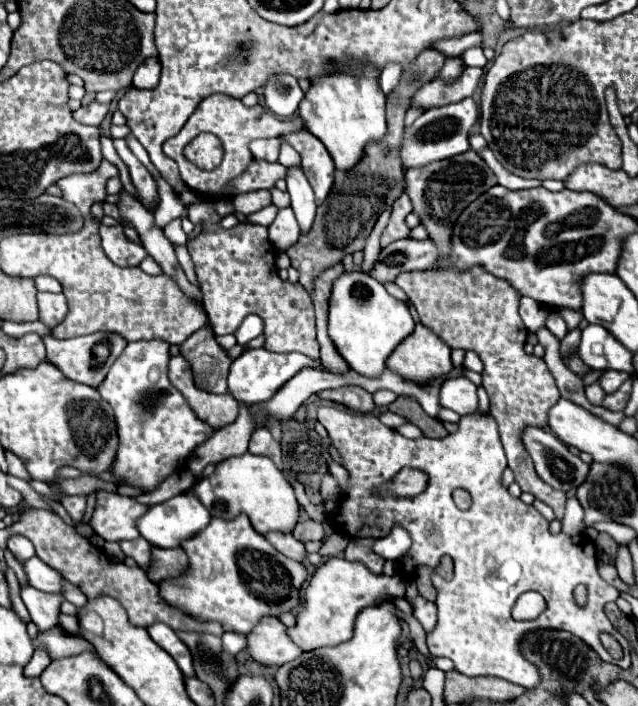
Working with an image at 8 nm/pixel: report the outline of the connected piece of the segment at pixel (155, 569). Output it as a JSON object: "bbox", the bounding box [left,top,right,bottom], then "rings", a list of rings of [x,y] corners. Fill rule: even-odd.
{"bbox":[147,546,187,582],"rings":[[[151,546],[151,568],[147,568],[147,576],[153,582],[161,582],[173,576],[179,576],[187,566],[187,554],[183,548],[155,548]]]}

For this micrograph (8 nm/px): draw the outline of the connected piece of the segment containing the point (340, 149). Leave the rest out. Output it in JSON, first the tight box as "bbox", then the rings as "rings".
{"bbox":[299,66,387,172],"rings":[[[365,66],[363,74],[327,74],[311,82],[309,92],[299,104],[299,116],[305,120],[307,130],[325,144],[335,168],[341,172],[355,168],[355,164],[363,160],[367,144],[381,142],[387,136],[385,94],[377,88],[377,80],[379,72],[373,66]]]}

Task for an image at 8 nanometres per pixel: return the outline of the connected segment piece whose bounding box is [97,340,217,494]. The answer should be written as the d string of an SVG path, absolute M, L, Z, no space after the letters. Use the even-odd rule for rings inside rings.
M163 340L131 342L97 388L115 412L119 436L117 456L109 472L121 484L141 488L145 494L153 492L167 476L183 468L193 450L217 432L217 428L199 420L183 394L169 384L169 348L171 344L163 344Z

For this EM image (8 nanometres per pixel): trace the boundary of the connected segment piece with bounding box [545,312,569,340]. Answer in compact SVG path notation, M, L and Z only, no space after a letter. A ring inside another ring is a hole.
M553 312L553 314L549 314L549 318L547 318L547 324L545 324L555 336L559 336L559 340L563 340L565 338L565 334L569 332L567 330L567 324L565 324L565 320L557 314L557 312Z

